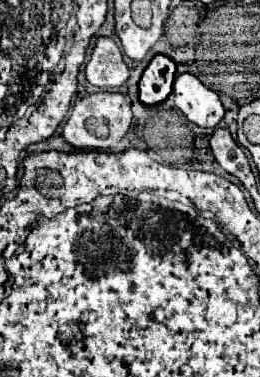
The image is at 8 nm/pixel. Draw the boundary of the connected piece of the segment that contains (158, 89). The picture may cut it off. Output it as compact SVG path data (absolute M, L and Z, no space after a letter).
M155 54L141 76L139 100L149 106L163 102L171 94L175 72L175 62L169 56Z

